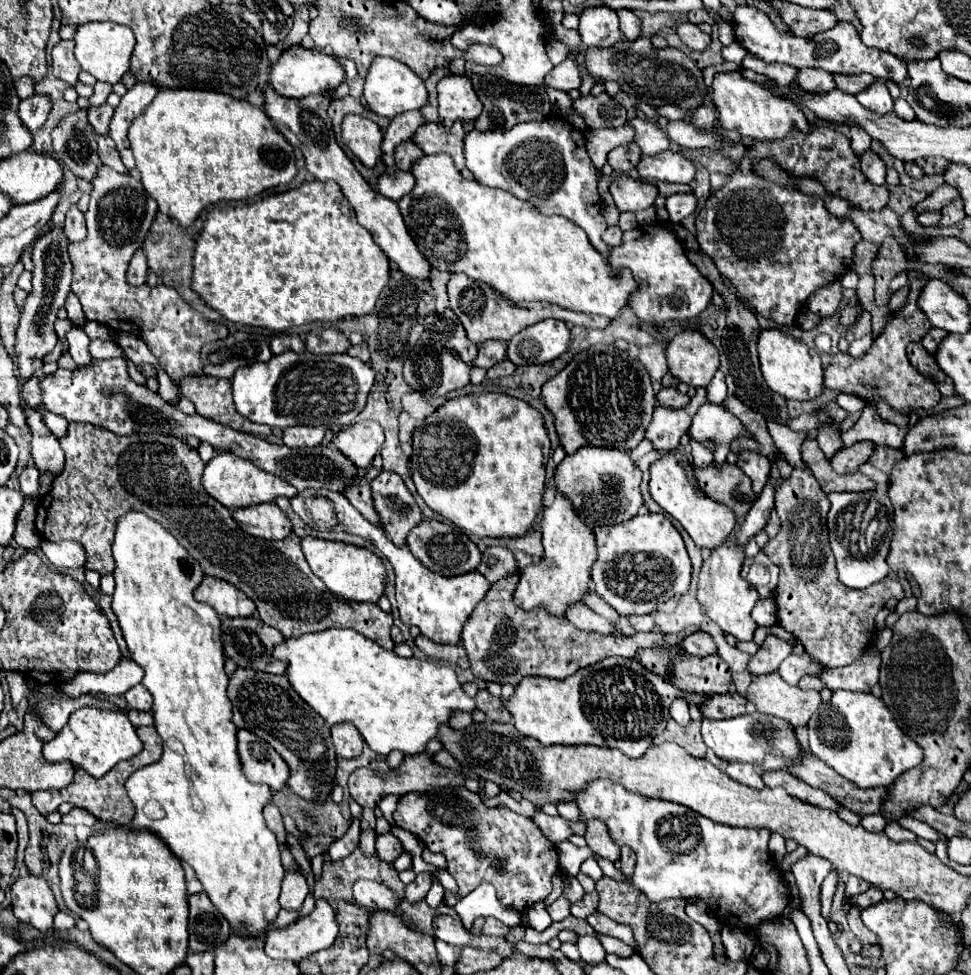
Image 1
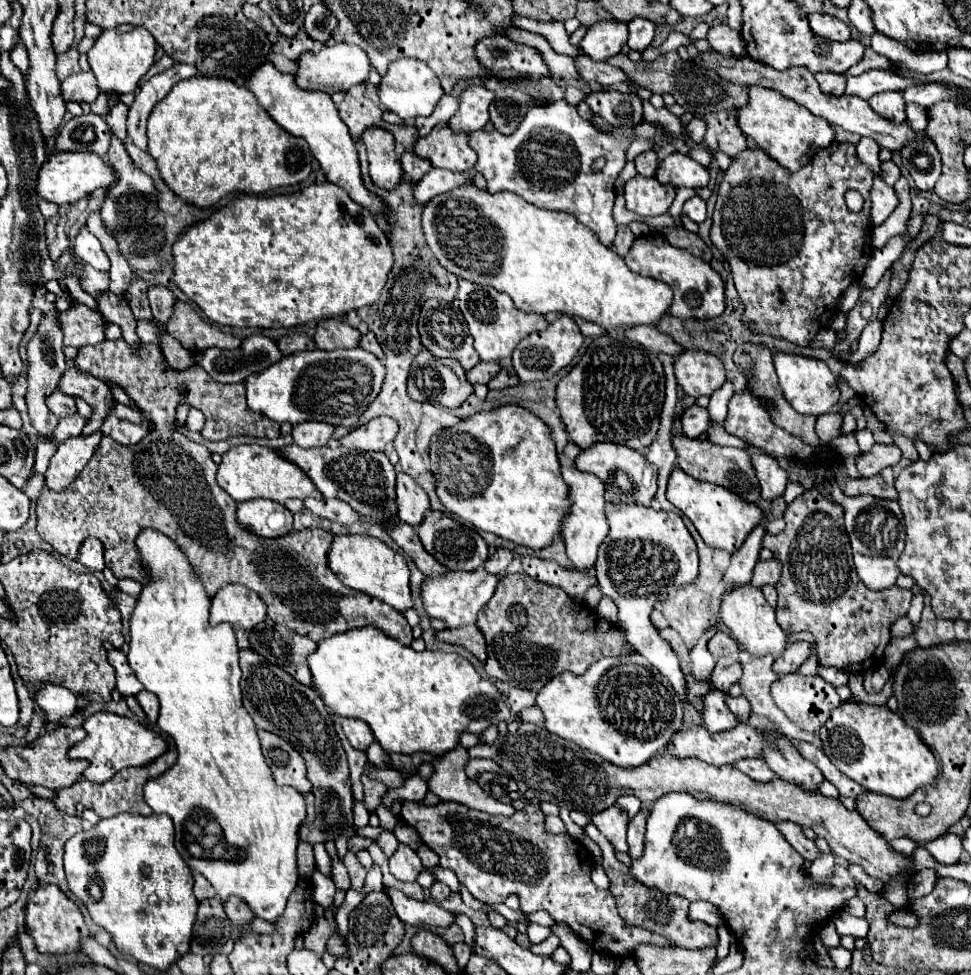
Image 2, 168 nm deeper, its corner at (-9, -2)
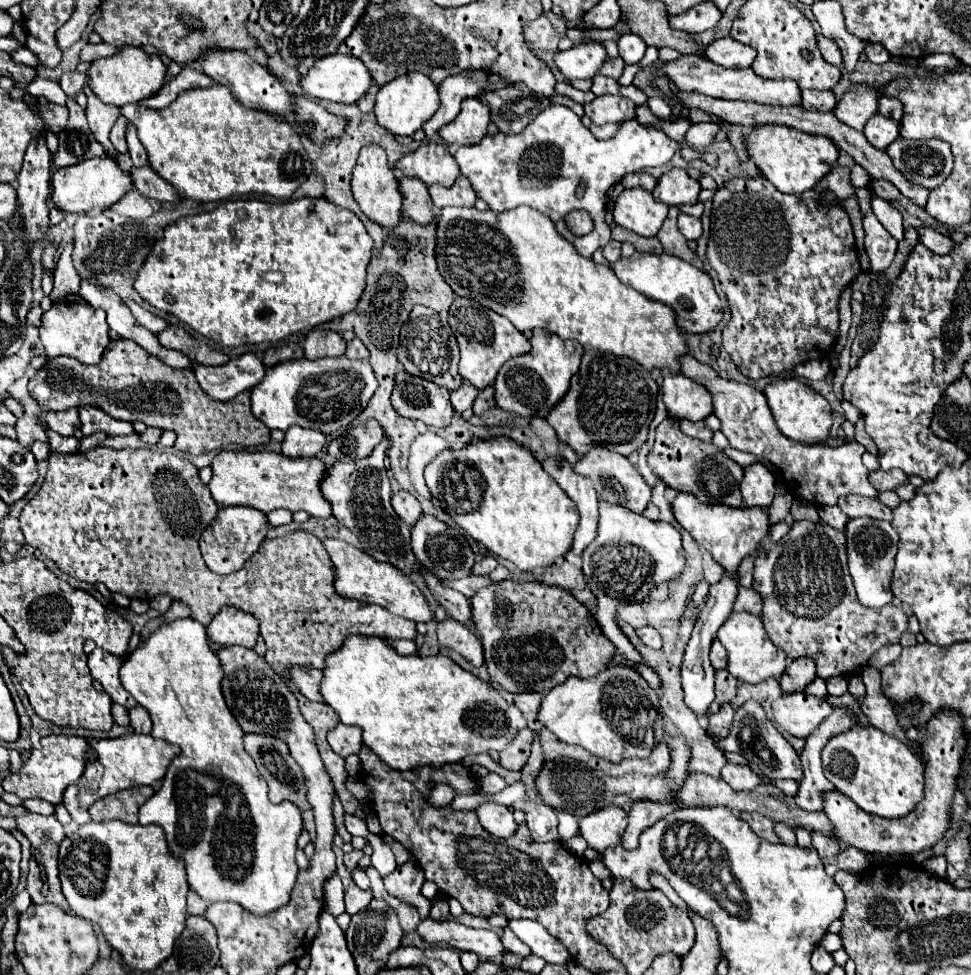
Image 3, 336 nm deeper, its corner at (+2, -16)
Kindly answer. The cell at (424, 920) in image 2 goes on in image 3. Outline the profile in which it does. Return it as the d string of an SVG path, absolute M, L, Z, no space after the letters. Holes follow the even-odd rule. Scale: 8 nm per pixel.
M425 918L419 922L415 932L421 936L421 940L429 944L445 942L451 948L457 948L461 952L471 950L481 958L499 958L505 952L499 936L493 930L475 930L475 928L457 924L453 920L437 922L437 920Z

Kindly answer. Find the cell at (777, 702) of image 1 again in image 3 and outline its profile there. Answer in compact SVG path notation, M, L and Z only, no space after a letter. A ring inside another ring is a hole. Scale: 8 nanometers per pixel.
M791 692L777 698L773 704L775 722L795 738L807 738L829 714L831 706L807 692Z

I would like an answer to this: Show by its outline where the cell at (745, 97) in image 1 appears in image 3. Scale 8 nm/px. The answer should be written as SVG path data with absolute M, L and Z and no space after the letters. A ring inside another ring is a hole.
M761 124L755 126L753 132L747 136L747 152L749 158L755 162L759 172L779 190L787 194L801 194L813 188L829 170L831 164L837 160L839 150L831 144L825 136L813 136L789 128L785 124Z

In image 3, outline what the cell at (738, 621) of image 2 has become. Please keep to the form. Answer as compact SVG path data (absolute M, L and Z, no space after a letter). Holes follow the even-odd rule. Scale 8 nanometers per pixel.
M731 612L731 616L719 628L717 640L727 650L727 670L729 670L729 674L735 676L739 682L757 684L757 682L761 682L769 676L781 676L781 672L785 670L787 656L769 640L761 616L755 616L755 614L749 614L749 612Z

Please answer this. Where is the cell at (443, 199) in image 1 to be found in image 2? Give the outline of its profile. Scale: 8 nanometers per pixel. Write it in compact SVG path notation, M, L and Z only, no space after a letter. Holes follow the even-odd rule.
M460 186L436 196L424 206L422 226L430 250L448 272L468 282L492 286L508 294L514 304L528 314L560 312L594 322L606 330L618 330L640 324L656 326L656 322L668 314L668 306L672 304L674 294L664 282L644 278L628 270L624 258L606 248L596 234L576 222L576 218L564 212L538 208L512 192L490 194L486 190L478 190L476 186Z

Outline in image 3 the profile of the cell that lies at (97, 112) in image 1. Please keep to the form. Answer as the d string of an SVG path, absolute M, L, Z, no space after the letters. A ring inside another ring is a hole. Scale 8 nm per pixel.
M119 116L117 122L115 122L113 128L111 128L111 142L113 142L113 146L115 146L121 154L127 152L127 148L125 148L125 124L127 124L127 118Z

